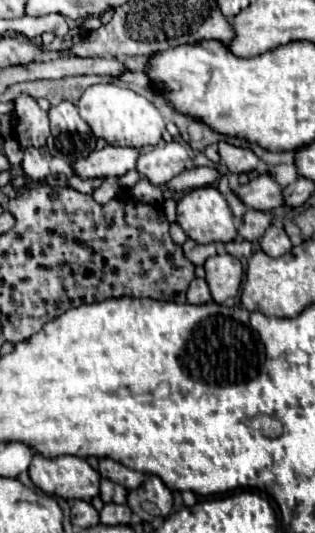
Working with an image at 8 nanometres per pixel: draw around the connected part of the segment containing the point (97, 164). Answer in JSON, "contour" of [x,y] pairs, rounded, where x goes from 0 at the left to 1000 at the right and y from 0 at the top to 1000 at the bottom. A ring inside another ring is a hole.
{"contour":[[[333,274],[327,281],[295,281],[263,300],[238,300],[232,323],[251,334],[378,334],[429,315],[435,296],[435,278]]]}

